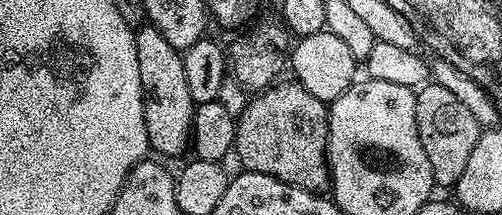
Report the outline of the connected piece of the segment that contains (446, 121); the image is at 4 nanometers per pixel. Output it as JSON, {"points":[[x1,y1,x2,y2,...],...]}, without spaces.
{"points":[[435,82,425,83,416,92,416,121,422,150,426,150,426,158,430,158,433,181,448,189,456,185,458,178,462,178,470,150,474,150,482,131,475,114,458,97,456,92,446,90,446,86]]}

